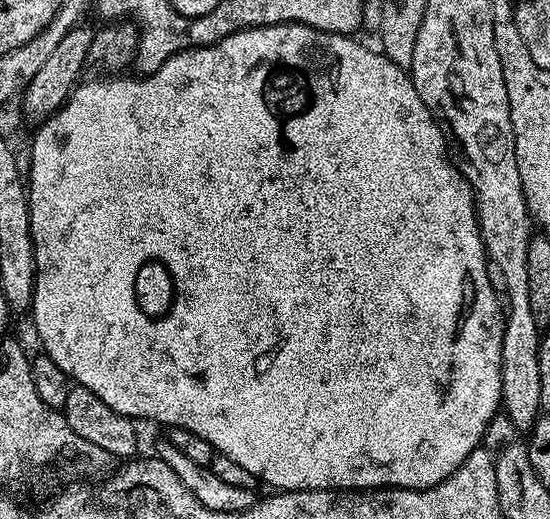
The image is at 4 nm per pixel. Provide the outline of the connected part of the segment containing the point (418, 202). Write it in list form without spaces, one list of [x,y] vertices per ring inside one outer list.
[[[292,23],[292,24],[289,24],[289,25],[262,25],[262,26],[261,26],[261,27],[257,27],[257,28],[256,28],[256,29],[242,29],[242,30],[241,30],[241,31],[237,31],[237,32],[236,32],[236,33],[234,33],[234,34],[233,34],[233,35],[229,35],[229,36],[228,36],[228,37],[226,37],[226,38],[225,38],[225,39],[221,39],[221,40],[220,40],[220,41],[218,41],[218,42],[217,42],[217,43],[213,43],[213,44],[212,44],[212,45],[200,45],[200,46],[198,46],[198,47],[192,47],[192,48],[190,48],[190,49],[183,49],[183,50],[182,50],[182,51],[180,51],[180,52],[179,52],[179,53],[178,53],[178,54],[177,54],[177,55],[173,55],[173,56],[172,56],[172,57],[171,57],[171,58],[169,58],[169,59],[168,59],[168,61],[166,61],[166,62],[165,62],[165,64],[163,64],[163,65],[162,65],[162,66],[161,66],[161,67],[160,67],[160,69],[159,69],[159,70],[157,70],[157,72],[155,72],[155,73],[148,73],[148,74],[146,74],[146,75],[143,75],[143,76],[140,76],[140,77],[138,77],[138,76],[135,76],[135,77],[136,77],[136,78],[135,78],[135,77],[127,77],[127,76],[128,76],[128,75],[111,75],[111,76],[108,76],[108,77],[107,77],[107,78],[106,78],[106,79],[103,79],[103,80],[107,80],[107,81],[87,81],[87,80],[84,80],[84,81],[83,81],[83,82],[82,82],[82,83],[80,83],[80,84],[78,84],[78,85],[76,85],[76,86],[75,86],[75,88],[74,88],[74,89],[72,89],[72,90],[71,90],[71,95],[70,95],[70,97],[68,97],[68,98],[67,98],[67,100],[66,100],[66,101],[64,101],[64,102],[63,102],[63,104],[62,104],[62,105],[60,105],[60,106],[59,106],[59,109],[58,109],[58,110],[57,110],[57,112],[56,112],[56,113],[53,113],[53,114],[51,114],[51,116],[50,116],[50,117],[48,117],[48,118],[47,118],[47,120],[46,120],[46,121],[44,121],[44,122],[42,122],[42,124],[40,124],[40,125],[39,125],[39,126],[38,126],[38,128],[36,128],[36,129],[39,129],[39,130],[37,130],[37,131],[36,131],[36,133],[35,133],[35,138],[33,138],[33,139],[32,139],[32,141],[31,141],[31,177],[30,177],[30,173],[29,173],[29,184],[28,184],[28,185],[27,185],[27,186],[26,186],[26,190],[27,190],[27,202],[28,202],[28,203],[29,203],[29,211],[30,211],[30,212],[31,212],[31,242],[32,242],[32,243],[33,243],[33,247],[34,247],[34,248],[35,248],[35,294],[34,294],[34,295],[33,295],[33,299],[32,299],[32,300],[31,300],[31,311],[30,311],[30,314],[29,314],[29,317],[30,317],[30,320],[31,320],[31,319],[33,319],[33,320],[35,320],[35,333],[36,333],[36,335],[37,335],[37,336],[39,336],[39,341],[40,341],[40,343],[41,343],[41,344],[43,344],[43,349],[42,349],[42,352],[43,352],[43,353],[44,353],[44,354],[45,354],[45,356],[46,356],[46,357],[48,357],[48,358],[49,358],[49,359],[53,359],[53,363],[57,363],[57,367],[61,367],[61,371],[65,371],[65,375],[66,375],[66,376],[67,376],[67,377],[68,377],[68,379],[70,379],[70,380],[71,380],[71,381],[72,381],[72,382],[74,382],[74,384],[76,384],[76,385],[80,385],[80,386],[81,386],[81,387],[85,387],[85,388],[86,388],[86,389],[88,389],[88,390],[89,390],[89,391],[93,391],[93,395],[97,395],[97,399],[101,399],[101,403],[105,403],[105,404],[107,404],[107,406],[109,406],[109,407],[113,407],[113,411],[117,411],[117,415],[125,415],[125,416],[126,416],[126,417],[130,417],[130,418],[132,418],[132,419],[140,419],[140,418],[139,418],[139,417],[144,417],[144,419],[145,419],[145,420],[147,420],[147,421],[156,421],[156,423],[157,423],[157,424],[159,424],[159,425],[163,425],[163,426],[162,426],[162,427],[170,427],[170,428],[173,428],[173,429],[184,429],[184,430],[185,430],[185,431],[189,431],[189,432],[190,432],[190,433],[192,433],[192,434],[193,434],[193,435],[201,435],[201,439],[205,439],[205,440],[206,440],[206,441],[208,441],[208,443],[210,443],[210,444],[211,444],[211,446],[213,446],[213,448],[214,448],[214,449],[215,449],[215,451],[216,451],[216,454],[219,454],[219,455],[221,455],[221,456],[227,456],[227,457],[228,457],[228,458],[229,458],[229,459],[231,459],[231,460],[232,460],[232,461],[233,461],[233,463],[237,463],[237,464],[238,464],[238,466],[240,466],[240,467],[245,467],[245,469],[246,469],[246,470],[247,470],[247,471],[249,471],[249,474],[250,474],[250,475],[253,475],[253,476],[255,476],[255,477],[257,477],[257,478],[258,478],[258,480],[259,480],[259,481],[260,481],[260,482],[262,482],[262,484],[263,484],[263,485],[265,485],[265,484],[267,484],[267,485],[272,485],[272,486],[271,486],[271,487],[270,487],[270,488],[271,488],[271,489],[272,489],[272,490],[275,490],[275,491],[290,491],[290,490],[292,490],[292,489],[333,489],[333,490],[336,490],[336,491],[370,491],[370,490],[372,490],[372,489],[428,489],[428,488],[429,488],[429,487],[433,487],[433,486],[434,486],[434,485],[436,485],[436,484],[437,484],[437,483],[441,483],[441,482],[442,482],[442,481],[444,481],[444,480],[445,480],[445,479],[449,479],[449,475],[453,475],[453,471],[457,471],[457,467],[461,467],[461,463],[465,463],[465,459],[469,459],[469,455],[470,455],[470,454],[471,454],[471,453],[472,453],[472,452],[473,452],[473,450],[475,450],[475,449],[477,449],[477,448],[480,448],[480,446],[482,446],[482,445],[483,445],[483,435],[484,435],[484,433],[486,433],[486,432],[487,432],[487,425],[488,425],[488,423],[489,423],[489,422],[491,422],[491,421],[492,421],[492,419],[494,419],[494,417],[496,417],[496,416],[497,416],[497,414],[498,414],[498,413],[499,413],[499,412],[500,412],[500,409],[501,409],[501,402],[502,402],[502,399],[503,399],[503,396],[502,396],[502,395],[501,395],[501,343],[502,343],[502,342],[503,342],[503,322],[504,322],[504,320],[505,320],[505,309],[504,309],[504,306],[503,306],[503,305],[502,305],[502,304],[501,304],[501,297],[500,297],[500,294],[499,294],[499,293],[498,293],[498,292],[497,292],[497,290],[496,290],[496,288],[495,288],[495,286],[494,286],[494,285],[492,285],[492,284],[491,284],[491,277],[490,277],[490,275],[489,275],[489,274],[487,274],[487,253],[486,253],[486,252],[485,252],[485,250],[483,250],[483,240],[482,240],[482,239],[481,239],[481,235],[480,235],[480,234],[479,234],[479,220],[478,220],[478,219],[477,219],[477,218],[476,218],[476,217],[475,217],[475,197],[474,197],[474,196],[473,196],[473,195],[472,195],[472,193],[471,193],[471,188],[470,188],[470,187],[469,187],[469,183],[468,183],[468,182],[467,182],[467,181],[466,181],[466,179],[465,179],[465,178],[464,178],[464,177],[462,177],[462,175],[461,175],[461,174],[460,174],[460,173],[459,173],[459,169],[458,169],[458,167],[456,167],[456,165],[455,165],[455,162],[454,162],[454,160],[452,160],[452,158],[451,158],[451,157],[450,157],[450,156],[449,156],[449,141],[448,141],[448,138],[447,138],[447,137],[446,137],[446,136],[445,136],[445,129],[444,129],[444,126],[443,126],[443,125],[442,125],[442,124],[440,124],[440,122],[439,122],[439,121],[438,121],[438,120],[437,120],[437,118],[436,118],[436,116],[435,116],[435,114],[434,114],[434,113],[431,113],[431,112],[430,112],[430,111],[429,111],[429,107],[425,107],[425,103],[424,103],[424,102],[423,102],[423,100],[422,100],[422,99],[421,99],[421,95],[417,95],[417,87],[413,87],[413,83],[412,83],[412,82],[411,82],[411,75],[410,75],[410,72],[408,72],[408,70],[407,70],[407,69],[406,69],[406,68],[404,68],[404,66],[401,66],[401,65],[398,65],[398,64],[397,64],[397,63],[393,63],[393,62],[392,62],[392,61],[391,61],[391,60],[389,60],[389,58],[387,58],[387,57],[386,57],[386,56],[385,56],[385,54],[384,54],[384,53],[382,53],[382,52],[381,52],[381,51],[376,51],[376,50],[375,50],[375,53],[374,53],[374,51],[373,51],[373,50],[371,50],[371,49],[370,49],[370,47],[369,47],[369,46],[367,46],[367,45],[362,45],[362,43],[361,43],[361,42],[359,42],[359,41],[355,41],[355,40],[359,40],[359,39],[356,39],[356,38],[355,38],[355,37],[354,37],[354,36],[351,36],[351,35],[344,35],[344,34],[341,34],[341,33],[326,33],[326,32],[325,32],[325,31],[321,31],[321,30],[320,30],[320,29],[311,29],[311,28],[310,28],[310,27],[309,27],[309,26],[308,26],[308,25],[301,25],[301,24],[298,24],[298,23]]]

